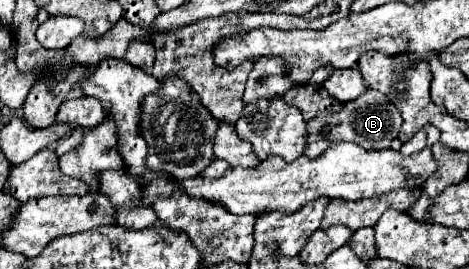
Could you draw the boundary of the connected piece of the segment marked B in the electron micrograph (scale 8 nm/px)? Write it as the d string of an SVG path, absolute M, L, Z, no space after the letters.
M368 89L358 99L346 103L342 107L342 111L320 113L314 119L310 119L306 123L306 127L308 127L308 139L306 139L306 147L304 147L304 157L312 159L316 155L322 155L322 151L326 151L326 147L340 143L340 141L352 141L352 143L364 147L366 151L388 149L390 143L398 137L398 131L402 127L402 115L386 99L386 95L382 95L380 91Z

